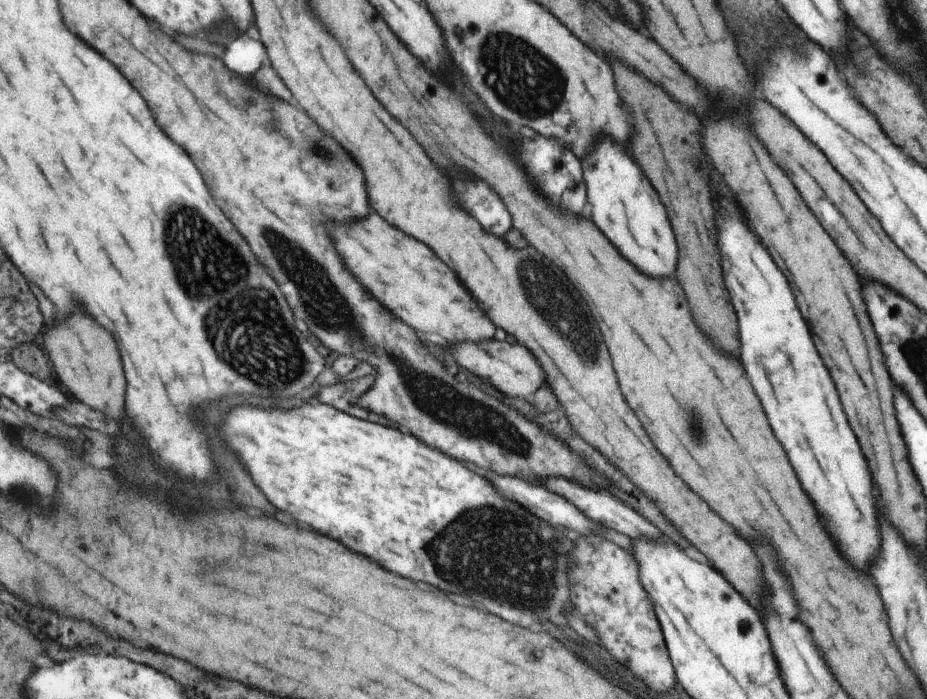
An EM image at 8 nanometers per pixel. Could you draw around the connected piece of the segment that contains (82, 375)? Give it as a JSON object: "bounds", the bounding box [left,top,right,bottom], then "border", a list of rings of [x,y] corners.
{"bounds":[45,308,127,418],"border":[[[77,308],[67,320],[57,320],[45,334],[45,348],[55,362],[64,388],[93,408],[107,412],[107,416],[123,418],[127,400],[127,378],[123,370],[121,350],[115,336],[103,328],[83,308]]]}

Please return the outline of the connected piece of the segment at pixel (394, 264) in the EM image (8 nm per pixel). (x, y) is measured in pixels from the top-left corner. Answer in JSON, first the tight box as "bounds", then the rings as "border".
{"bounds":[327,214,495,342],"border":[[[369,214],[363,222],[331,222],[327,224],[327,232],[335,240],[335,248],[339,246],[339,254],[347,268],[355,272],[363,288],[417,332],[437,334],[445,342],[495,340],[493,324],[483,316],[455,274],[425,244],[389,226],[377,214]]]}

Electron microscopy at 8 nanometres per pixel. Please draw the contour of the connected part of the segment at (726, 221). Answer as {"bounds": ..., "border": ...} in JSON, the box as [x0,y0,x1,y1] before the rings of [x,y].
{"bounds":[715,210,881,572],"border":[[[719,210],[715,224],[719,224],[727,288],[731,288],[735,308],[739,308],[739,336],[743,336],[741,364],[747,368],[747,376],[751,376],[751,384],[755,384],[763,408],[767,408],[767,420],[771,420],[775,436],[783,440],[783,448],[787,448],[787,456],[791,456],[791,464],[795,464],[795,472],[799,472],[799,480],[803,480],[803,488],[807,488],[807,496],[811,496],[831,542],[847,562],[853,562],[853,568],[867,572],[881,544],[877,506],[871,494],[867,464],[847,426],[829,372],[813,348],[809,330],[783,274],[757,238],[733,210]]]}

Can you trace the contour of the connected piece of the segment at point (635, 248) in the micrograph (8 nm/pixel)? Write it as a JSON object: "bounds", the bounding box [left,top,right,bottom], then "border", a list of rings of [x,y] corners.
{"bounds":[583,140,677,278],"border":[[[601,140],[599,148],[595,148],[591,156],[585,156],[583,168],[587,168],[587,188],[591,188],[589,218],[611,236],[611,244],[615,244],[639,272],[653,278],[673,278],[677,264],[675,240],[665,218],[665,208],[639,166],[623,148]]]}

